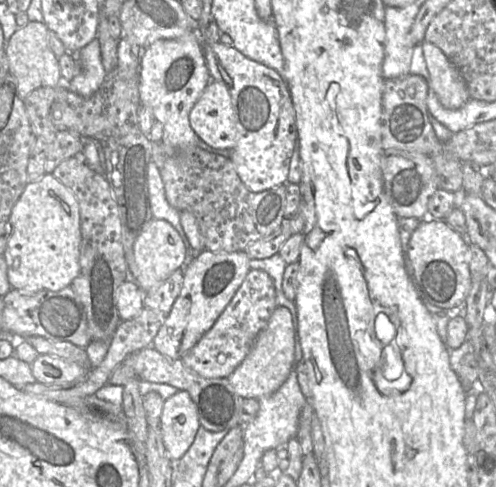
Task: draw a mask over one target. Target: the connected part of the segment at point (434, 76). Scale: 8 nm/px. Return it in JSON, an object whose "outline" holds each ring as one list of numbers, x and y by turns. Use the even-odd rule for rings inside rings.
{"outline":[[423,41,421,45,429,73,430,90,437,95,444,108,461,108,470,99,470,95,459,69,433,43]]}

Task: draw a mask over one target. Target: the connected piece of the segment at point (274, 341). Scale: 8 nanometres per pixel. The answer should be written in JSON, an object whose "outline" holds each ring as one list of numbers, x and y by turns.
{"outline":[[277,306,245,359,227,379,234,392,240,397,244,399,262,398,273,394,282,386,301,358,302,351,297,341,292,314,288,308]]}

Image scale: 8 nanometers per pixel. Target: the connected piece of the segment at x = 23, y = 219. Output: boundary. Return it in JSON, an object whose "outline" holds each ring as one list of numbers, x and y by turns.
{"outline":[[52,173,29,182,8,217,12,232,3,253,7,264,7,277,12,289,33,295,39,291,60,291,71,285,79,272,81,229,79,205,73,192]]}

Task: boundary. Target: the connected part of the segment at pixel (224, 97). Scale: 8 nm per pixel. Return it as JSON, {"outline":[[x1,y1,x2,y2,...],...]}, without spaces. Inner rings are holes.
{"outline":[[211,80,189,113,196,135,212,148,231,150,236,144,236,123,228,87]]}

